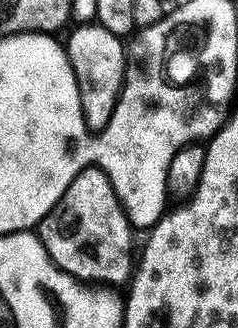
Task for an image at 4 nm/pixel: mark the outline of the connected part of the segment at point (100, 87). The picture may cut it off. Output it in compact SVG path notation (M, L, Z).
M79 24L65 41L67 60L79 89L79 108L87 129L98 132L111 123L119 93L123 91L123 74L127 71L124 39L98 24Z

